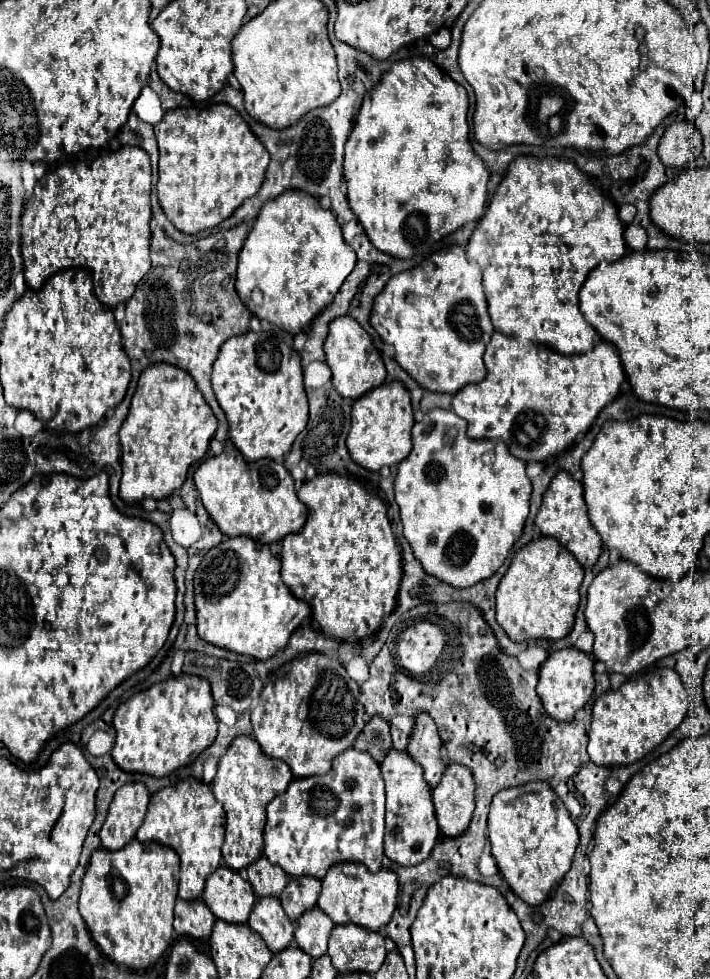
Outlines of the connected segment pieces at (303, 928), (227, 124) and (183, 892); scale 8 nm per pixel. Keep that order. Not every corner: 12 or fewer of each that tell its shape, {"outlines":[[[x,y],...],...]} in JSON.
{"outlines":[[[317,907],[295,923],[295,943],[313,959],[327,953],[333,921]],[[225,103],[155,125],[157,197],[183,233],[223,223],[271,159]],[[195,777],[151,795],[139,841],[181,857],[179,897],[219,867],[225,811]]]}

